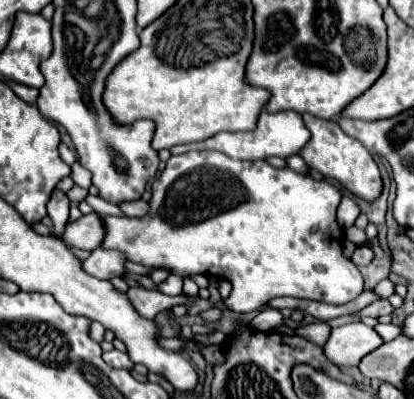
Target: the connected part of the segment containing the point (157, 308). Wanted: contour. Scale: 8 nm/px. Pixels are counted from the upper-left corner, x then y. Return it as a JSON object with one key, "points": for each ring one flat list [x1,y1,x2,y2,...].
{"points":[[135,286,135,288,129,288,127,290,127,296,133,304,133,308,143,316,143,318,149,318,153,320,157,316,157,312,163,312,165,308,173,308,173,306,189,306,191,304,191,298,181,294,177,298,171,298,171,296,165,296,157,290,147,290,143,286]]}

